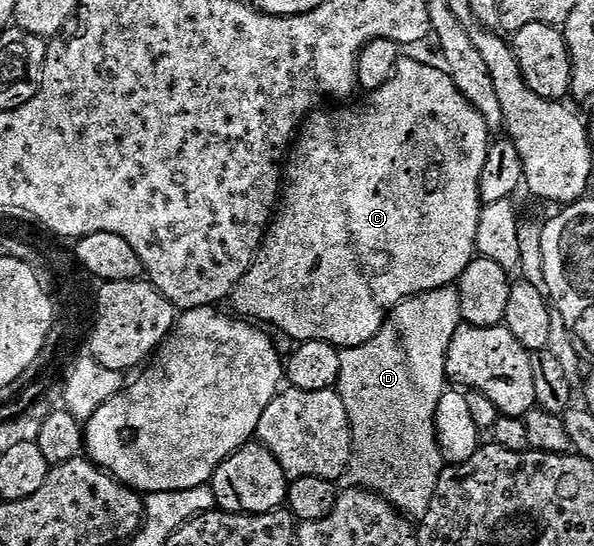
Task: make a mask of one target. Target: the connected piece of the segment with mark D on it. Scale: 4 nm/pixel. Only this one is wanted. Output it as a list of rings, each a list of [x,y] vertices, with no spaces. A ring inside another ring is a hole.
[[[456,288],[433,289],[402,301],[373,340],[365,345],[347,349],[341,355],[341,370],[335,386],[347,407],[347,415],[356,444],[365,452],[371,464],[365,477],[376,492],[393,502],[406,515],[424,515],[429,512],[437,478],[441,476],[434,413],[440,397],[447,389],[445,356],[455,331],[461,328],[461,296]]]

